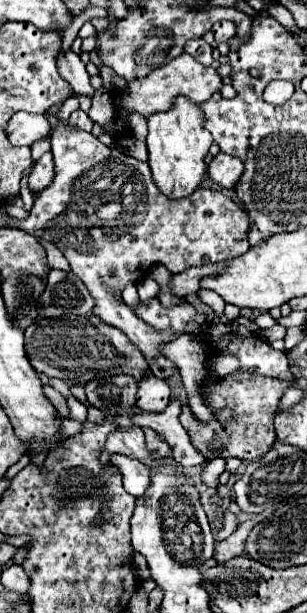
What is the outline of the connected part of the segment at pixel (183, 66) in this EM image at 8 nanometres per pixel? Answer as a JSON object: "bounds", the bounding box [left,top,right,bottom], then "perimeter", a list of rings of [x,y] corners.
{"bounds":[109,53,223,135],"perimeter":[[[181,53],[179,57],[175,57],[173,61],[169,61],[167,65],[155,69],[153,73],[149,73],[147,77],[143,79],[135,79],[129,83],[127,91],[117,91],[115,93],[115,119],[111,121],[111,127],[109,131],[113,135],[131,135],[131,127],[127,123],[127,115],[125,111],[137,111],[145,117],[149,117],[151,113],[157,113],[157,111],[167,111],[171,107],[171,101],[177,97],[177,95],[185,95],[189,97],[191,101],[195,103],[203,103],[207,99],[211,99],[211,95],[215,91],[219,91],[223,87],[223,81],[221,81],[221,75],[213,69],[213,67],[205,67],[205,65],[199,65],[199,61],[193,61],[193,57],[189,53]]]}

